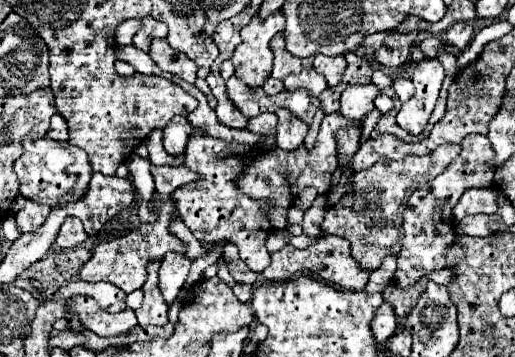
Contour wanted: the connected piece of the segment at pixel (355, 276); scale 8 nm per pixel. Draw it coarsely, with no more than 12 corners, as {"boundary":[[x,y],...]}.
{"boundary":[[319,235],[307,249],[285,245],[261,275],[287,281],[315,273],[349,291],[363,291],[371,271],[351,243]]}

